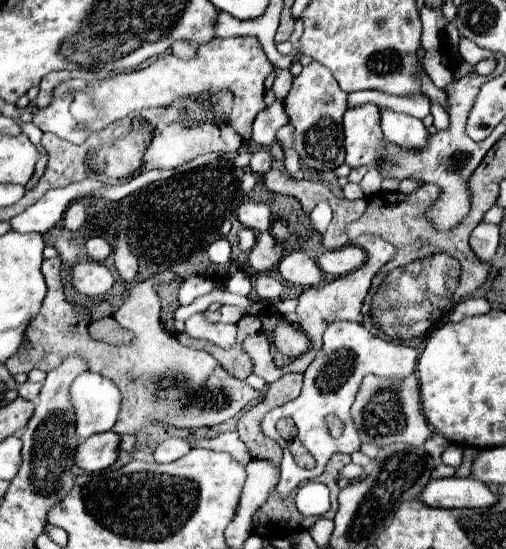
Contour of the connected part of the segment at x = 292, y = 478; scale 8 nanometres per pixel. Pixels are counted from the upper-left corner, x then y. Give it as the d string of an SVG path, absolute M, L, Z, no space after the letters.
M284 444L284 458L282 458L282 476L280 476L280 482L278 482L278 486L276 486L276 490L278 490L278 494L282 496L282 498L286 498L294 488L298 488L302 482L306 482L306 480L312 480L312 478L316 478L316 476L320 476L322 472L320 470L324 470L324 466L328 464L328 460L324 460L324 458L318 458L318 466L314 468L314 470L306 470L306 468L300 468L296 462L294 462L294 458L292 458L292 454L290 454L290 450L288 450L288 446Z

